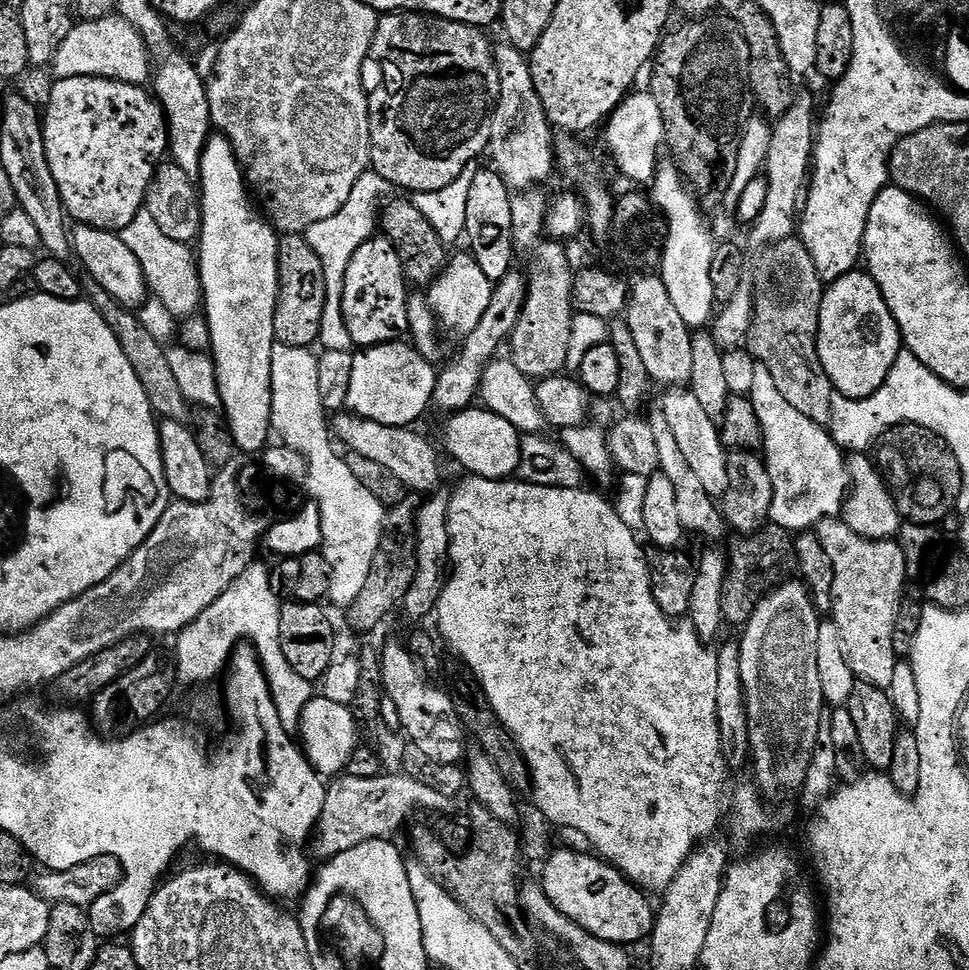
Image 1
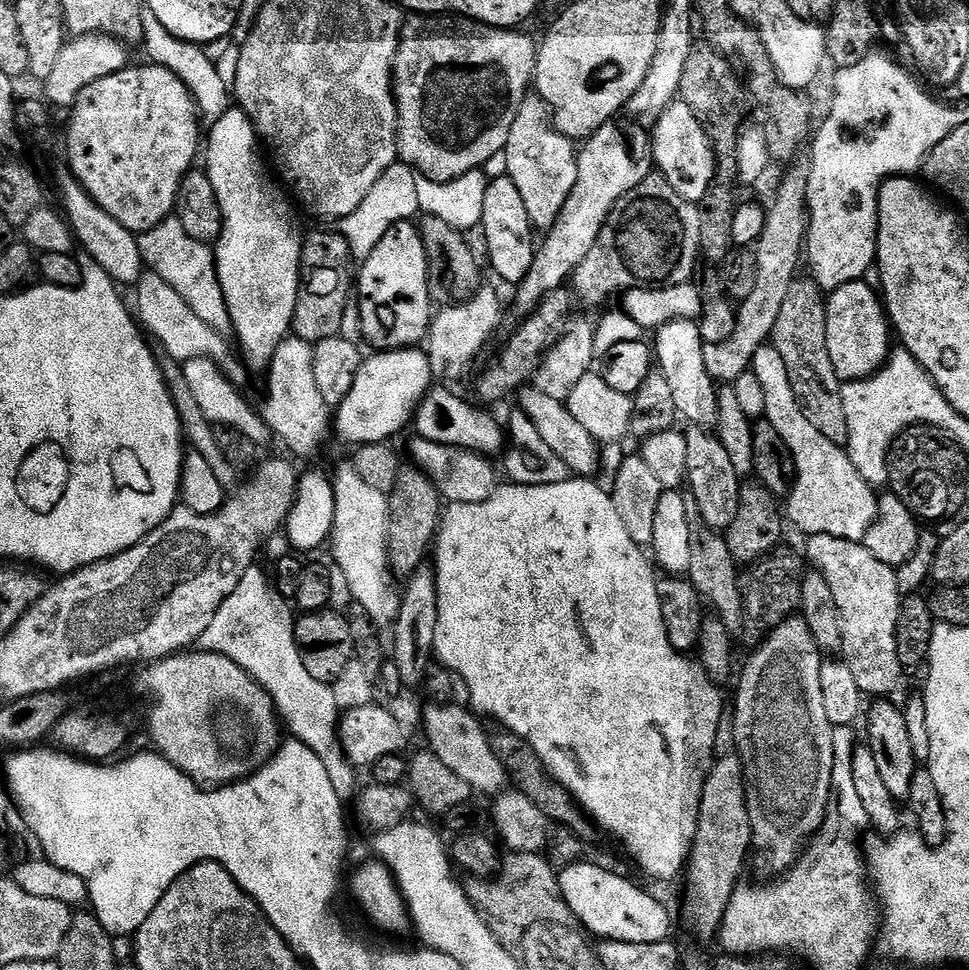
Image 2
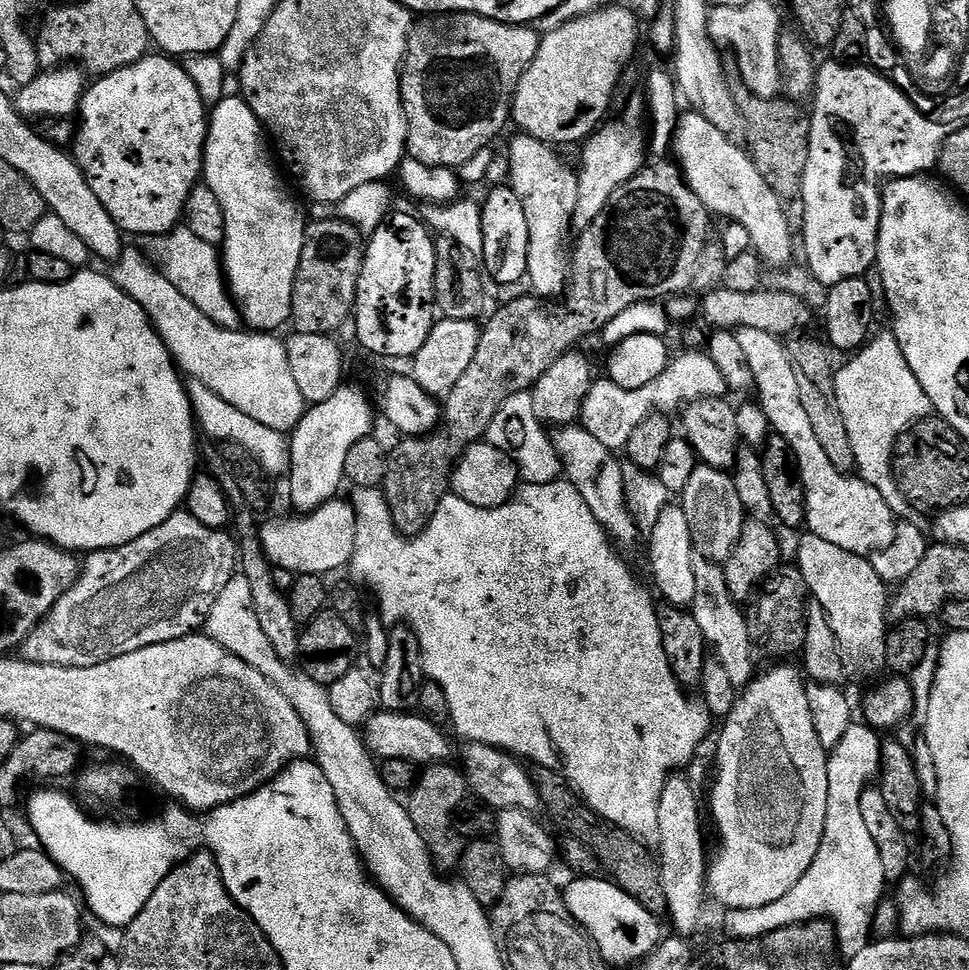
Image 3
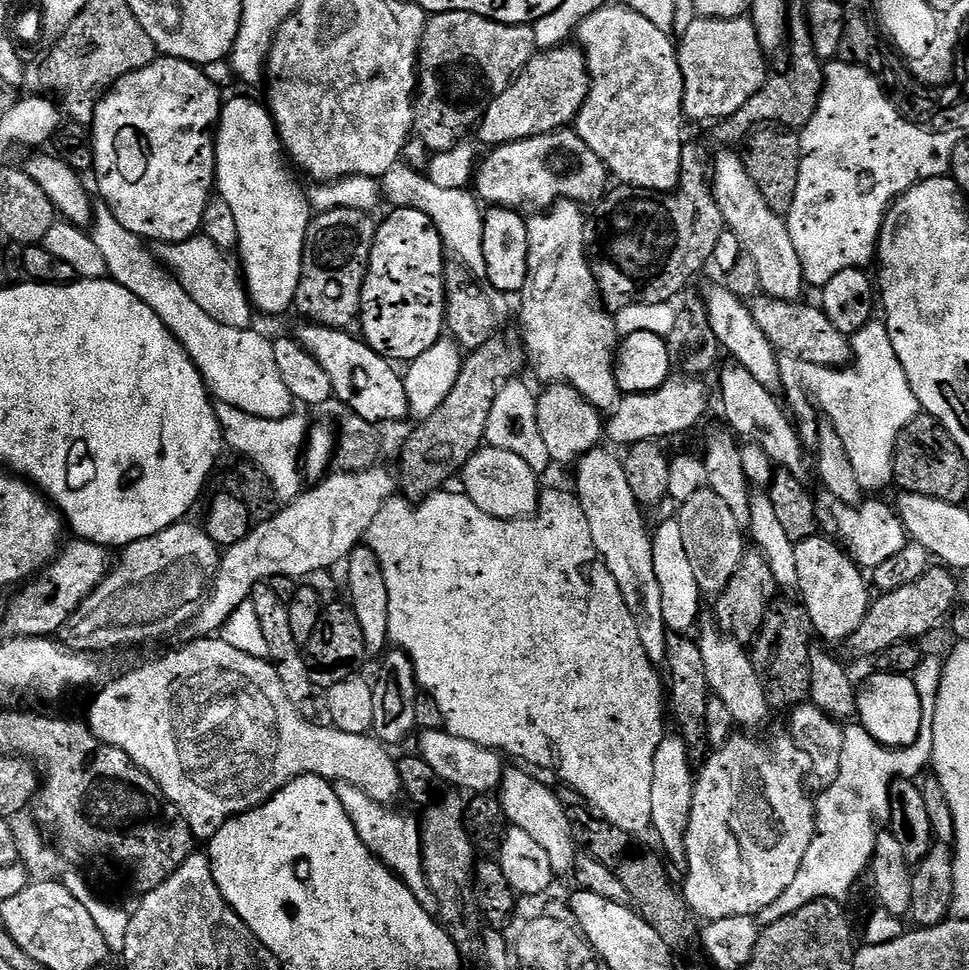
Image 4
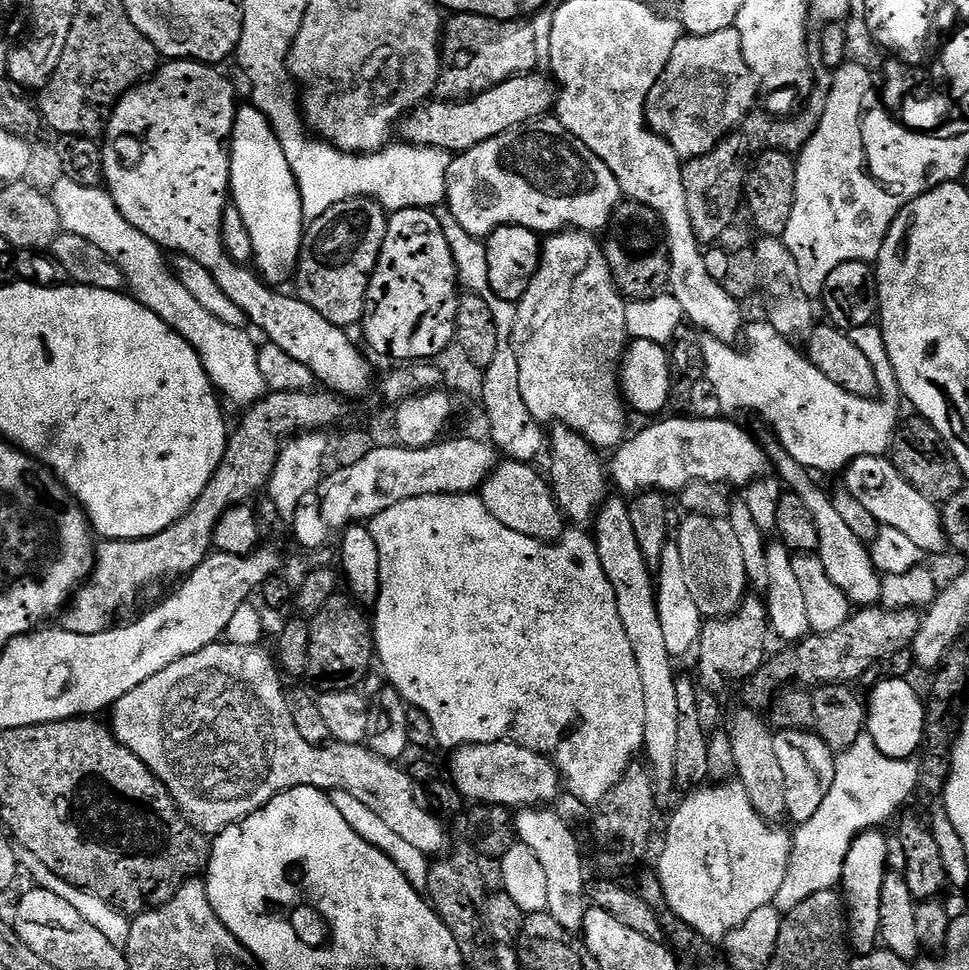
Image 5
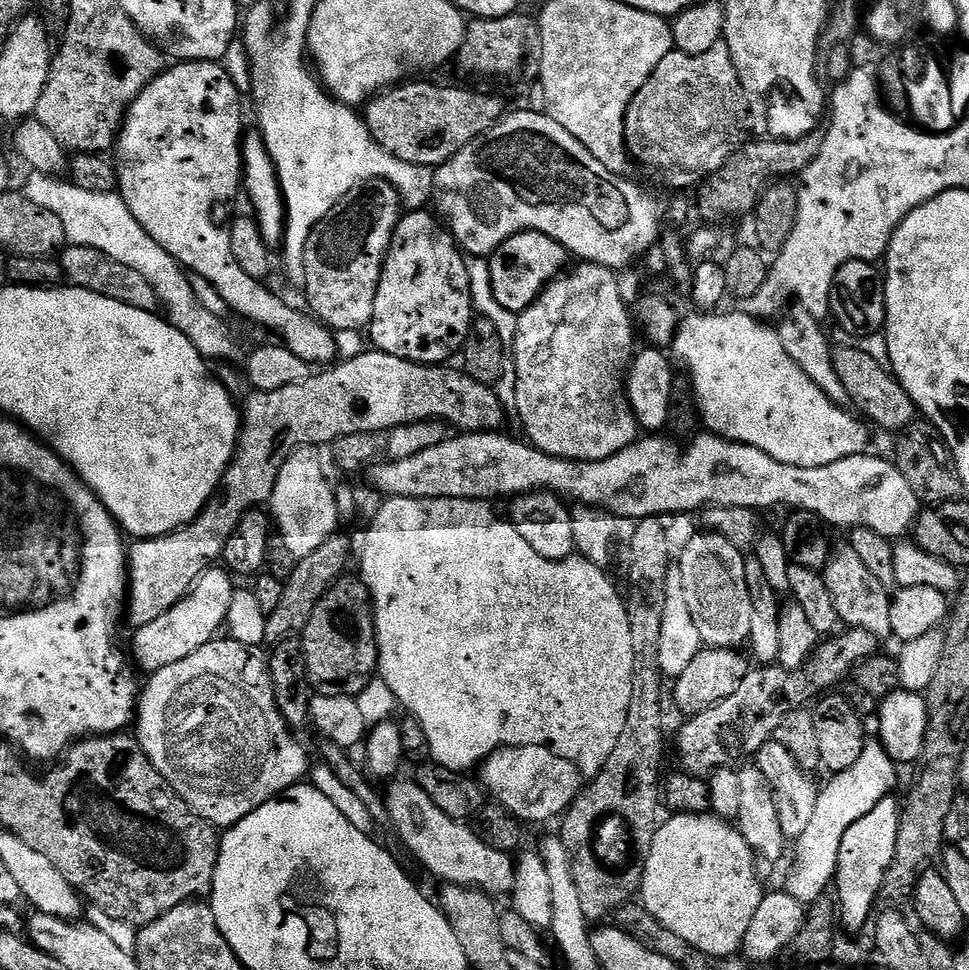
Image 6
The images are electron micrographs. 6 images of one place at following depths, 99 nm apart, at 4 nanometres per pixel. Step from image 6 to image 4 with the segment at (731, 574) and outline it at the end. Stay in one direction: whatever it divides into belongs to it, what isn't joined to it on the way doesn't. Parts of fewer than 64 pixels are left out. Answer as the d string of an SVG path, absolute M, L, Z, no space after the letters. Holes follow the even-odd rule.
M709 487L702 489L694 498L679 505L678 519L682 526L682 539L686 545L686 558L690 558L692 580L698 582L701 593L719 594L726 590L730 578L738 570L746 551L746 532L740 528L733 512Z

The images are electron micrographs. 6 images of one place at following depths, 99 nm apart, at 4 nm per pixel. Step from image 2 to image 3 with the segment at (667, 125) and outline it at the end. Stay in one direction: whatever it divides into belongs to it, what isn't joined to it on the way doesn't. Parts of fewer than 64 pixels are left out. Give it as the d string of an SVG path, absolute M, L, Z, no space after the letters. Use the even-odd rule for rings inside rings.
M691 110L685 113L676 121L671 151L690 190L698 194L709 213L716 215L717 212L725 216L725 221L746 226L756 255L769 269L786 267L792 260L792 228L784 213L785 201L766 186L766 178L758 174L758 166L754 166L752 157L741 145L739 148L735 144L737 141L733 137L718 130L702 115Z

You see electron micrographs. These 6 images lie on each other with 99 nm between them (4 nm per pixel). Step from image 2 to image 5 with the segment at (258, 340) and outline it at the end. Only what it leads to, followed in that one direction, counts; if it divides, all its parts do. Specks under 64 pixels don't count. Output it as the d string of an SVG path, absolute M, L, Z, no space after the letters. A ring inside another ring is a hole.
M253 104L241 105L236 112L235 126L232 127L229 156L231 158L230 196L233 207L239 210L245 219L246 230L249 231L250 242L253 243L257 273L270 286L282 286L295 273L300 258L301 242L306 227L302 210L300 187L294 178L293 170L278 143L277 135L269 126L269 120Z

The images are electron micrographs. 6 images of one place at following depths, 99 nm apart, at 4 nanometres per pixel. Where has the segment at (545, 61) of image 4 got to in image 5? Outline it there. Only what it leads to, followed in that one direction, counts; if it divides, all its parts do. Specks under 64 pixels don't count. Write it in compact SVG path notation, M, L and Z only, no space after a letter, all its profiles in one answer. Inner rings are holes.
M521 74L503 80L498 86L487 88L482 94L467 100L440 102L444 104L425 102L401 119L398 132L404 135L401 137L409 144L459 154L490 138L498 138L498 134L520 128L531 120L547 117L553 111L555 102L556 92L547 75Z

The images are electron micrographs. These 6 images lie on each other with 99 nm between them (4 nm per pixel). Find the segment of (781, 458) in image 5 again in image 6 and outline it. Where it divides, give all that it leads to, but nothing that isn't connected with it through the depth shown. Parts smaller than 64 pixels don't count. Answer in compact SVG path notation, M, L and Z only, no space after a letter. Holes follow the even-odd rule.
M851 543L835 545L834 551L828 557L828 563L822 569L826 582L826 590L830 590L830 598L834 598L834 610L838 610L841 621L848 628L861 628L871 636L886 638L892 636L890 626L890 606L892 596L889 589L884 588L870 569L858 558L858 553L852 549Z

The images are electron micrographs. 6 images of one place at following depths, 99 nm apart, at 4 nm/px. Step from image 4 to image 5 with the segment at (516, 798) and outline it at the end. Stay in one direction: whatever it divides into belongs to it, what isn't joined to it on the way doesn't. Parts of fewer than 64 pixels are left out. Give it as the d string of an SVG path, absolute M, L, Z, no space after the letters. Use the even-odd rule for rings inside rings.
M548 806L522 808L515 813L514 823L519 843L530 846L538 854L546 874L546 911L568 932L579 933L584 926L586 911L586 875L584 860L580 857L580 844L572 833L572 828Z

